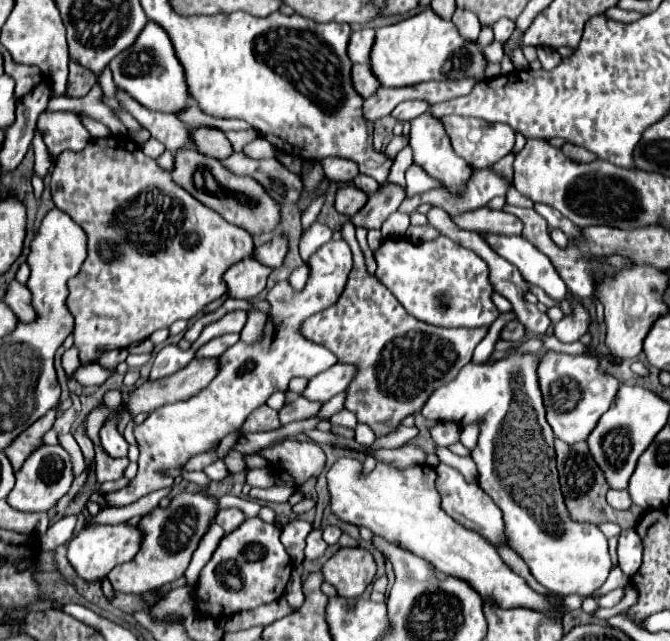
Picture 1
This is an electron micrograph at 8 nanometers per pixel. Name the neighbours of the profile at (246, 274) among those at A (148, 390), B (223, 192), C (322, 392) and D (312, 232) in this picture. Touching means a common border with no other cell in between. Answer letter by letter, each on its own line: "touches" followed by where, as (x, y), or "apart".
A: apart
B: apart
C: apart
D: apart

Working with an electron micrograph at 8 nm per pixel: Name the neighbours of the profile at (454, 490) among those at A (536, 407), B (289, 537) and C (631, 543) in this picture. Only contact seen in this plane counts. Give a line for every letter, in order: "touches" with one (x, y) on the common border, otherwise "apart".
A: touches (500, 511)
B: apart
C: apart

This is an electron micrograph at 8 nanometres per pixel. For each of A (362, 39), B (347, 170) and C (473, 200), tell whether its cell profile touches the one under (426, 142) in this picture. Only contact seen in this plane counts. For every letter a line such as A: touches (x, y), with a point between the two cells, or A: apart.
A: apart
B: apart
C: touches (461, 187)

